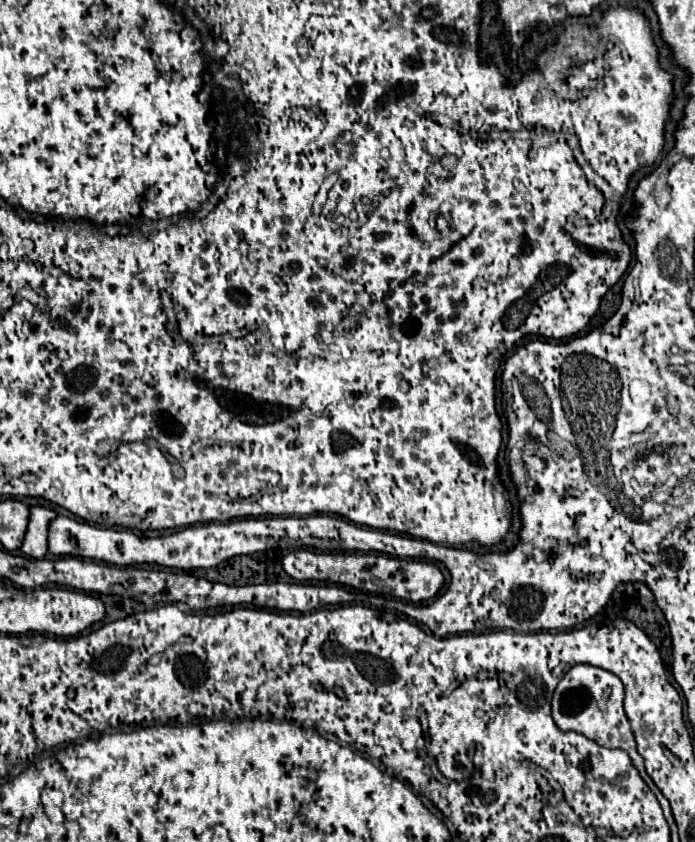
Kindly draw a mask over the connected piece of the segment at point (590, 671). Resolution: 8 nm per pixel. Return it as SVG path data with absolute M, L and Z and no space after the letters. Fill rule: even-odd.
M574 665L562 677L562 681L558 683L552 695L552 719L556 727L562 731L576 731L608 749L624 749L630 755L640 777L648 785L652 785L650 777L644 771L644 759L636 751L634 733L630 729L622 701L624 701L624 685L614 673L592 665Z

